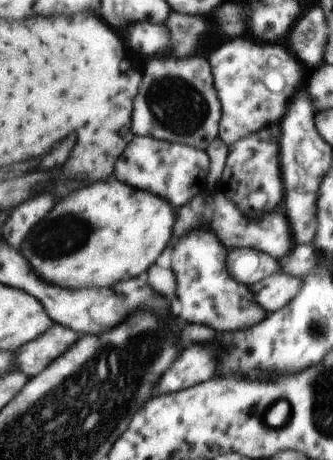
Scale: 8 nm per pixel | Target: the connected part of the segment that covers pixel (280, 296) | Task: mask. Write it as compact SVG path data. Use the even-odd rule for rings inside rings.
M272 274L264 280L250 286L254 300L266 310L274 312L288 304L288 300L300 290L300 280L286 276L286 274Z

